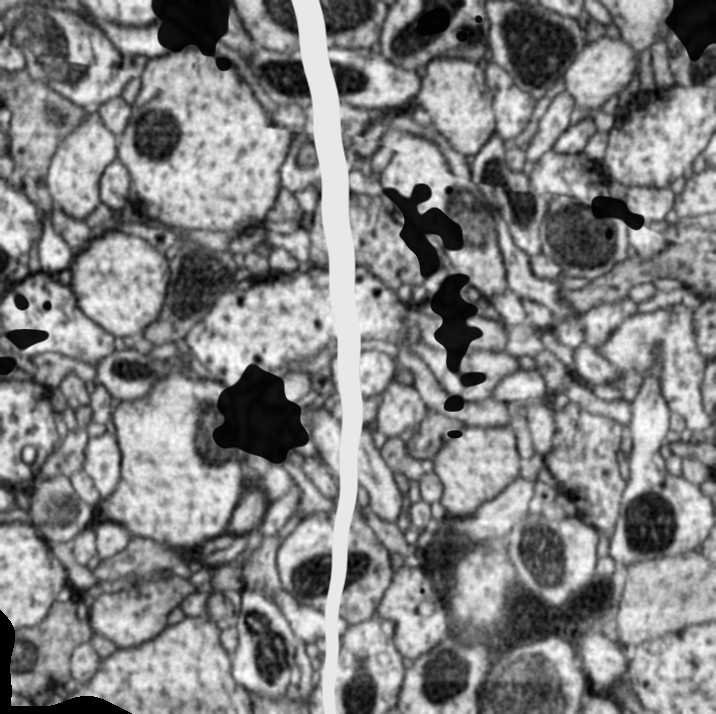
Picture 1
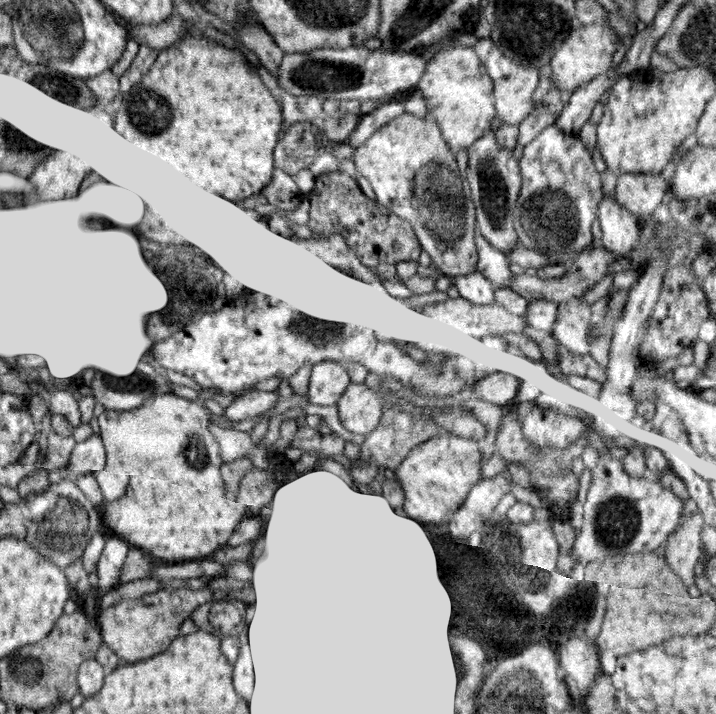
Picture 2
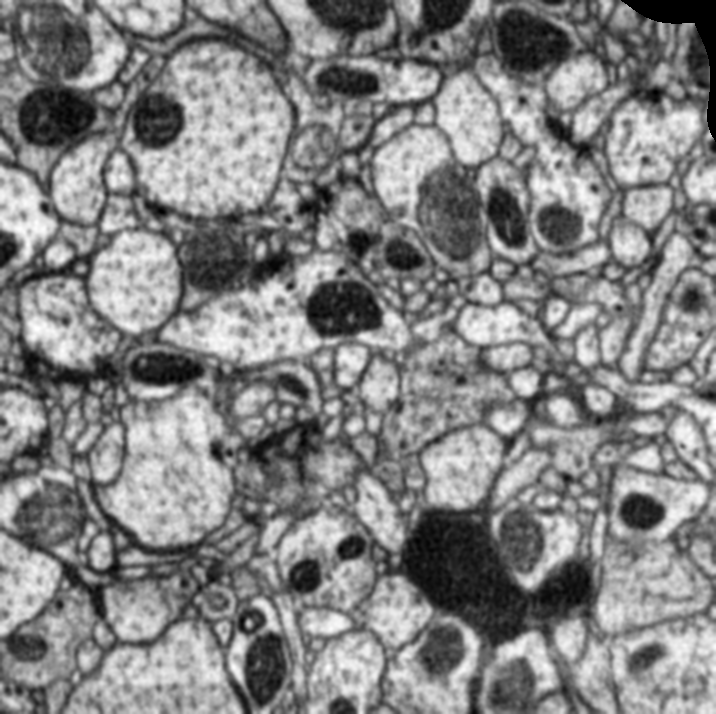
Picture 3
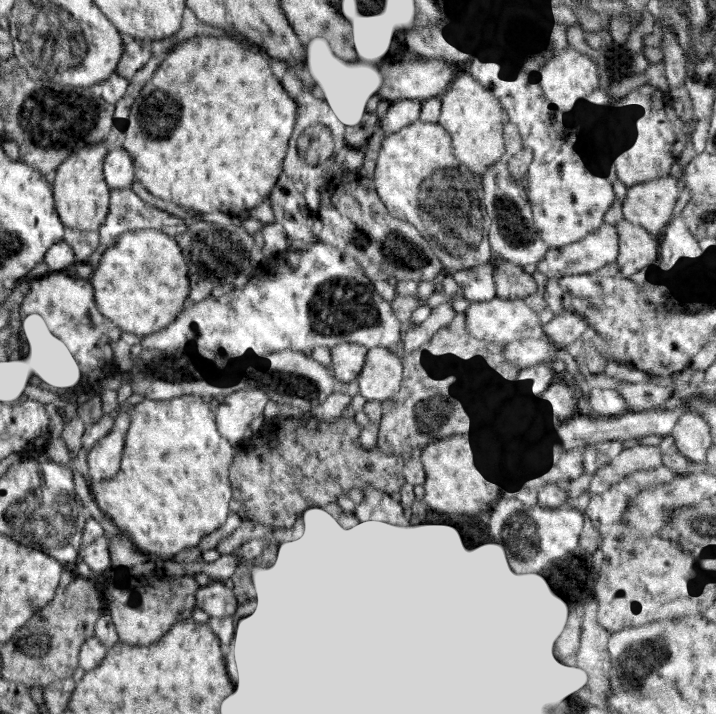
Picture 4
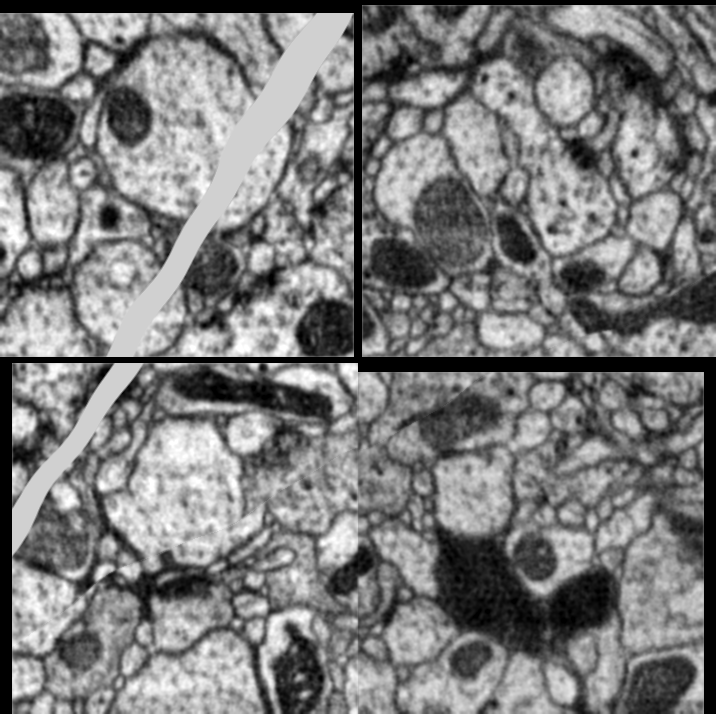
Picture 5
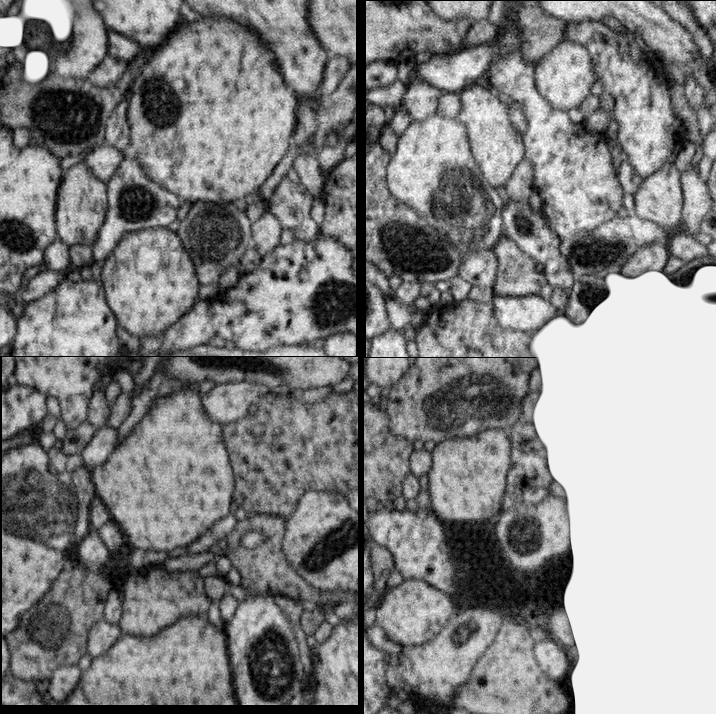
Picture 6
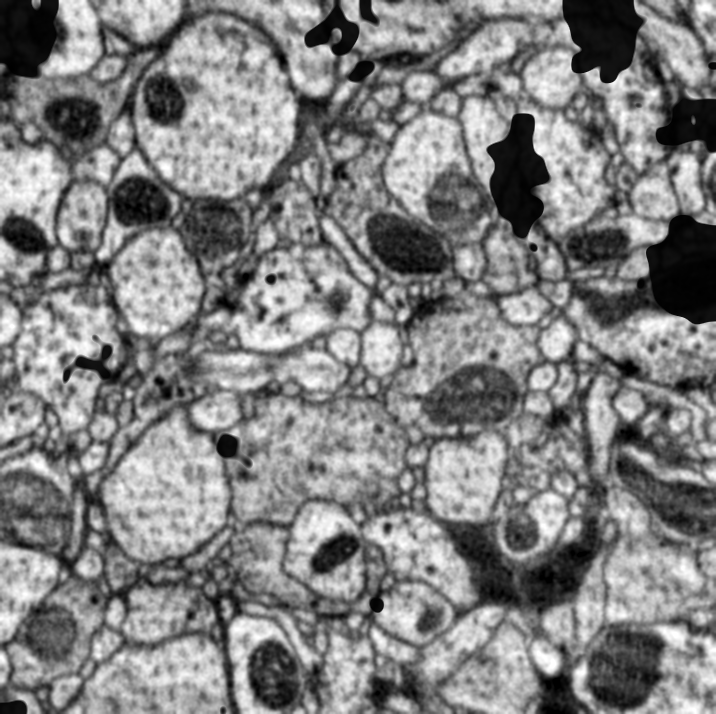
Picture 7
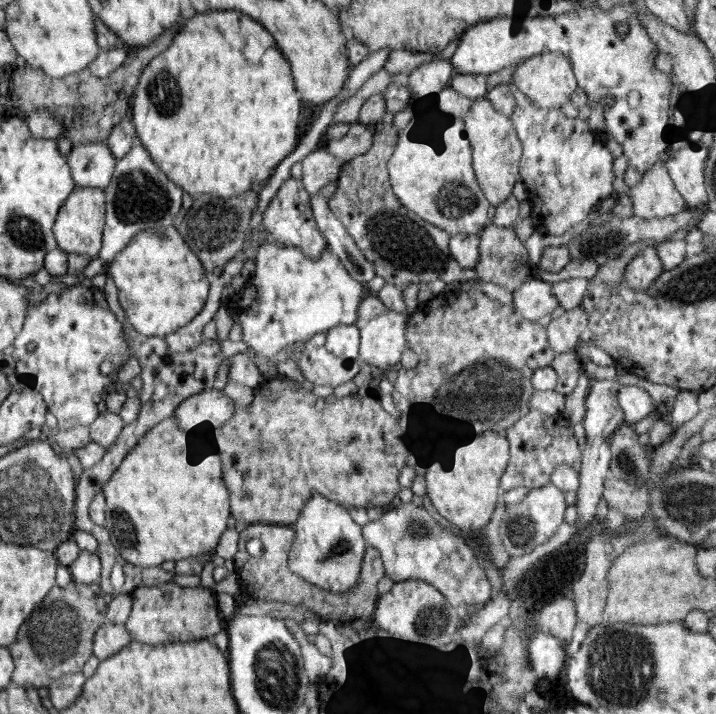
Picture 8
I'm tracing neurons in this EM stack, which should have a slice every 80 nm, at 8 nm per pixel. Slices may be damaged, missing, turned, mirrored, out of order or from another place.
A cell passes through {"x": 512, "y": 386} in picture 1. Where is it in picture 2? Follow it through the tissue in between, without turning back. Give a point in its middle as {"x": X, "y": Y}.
{"x": 500, "y": 388}

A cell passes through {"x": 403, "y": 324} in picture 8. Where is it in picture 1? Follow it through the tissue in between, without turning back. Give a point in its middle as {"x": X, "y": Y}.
{"x": 401, "y": 409}

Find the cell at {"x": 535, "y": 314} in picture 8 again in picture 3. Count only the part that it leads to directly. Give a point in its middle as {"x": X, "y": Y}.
{"x": 482, "y": 326}

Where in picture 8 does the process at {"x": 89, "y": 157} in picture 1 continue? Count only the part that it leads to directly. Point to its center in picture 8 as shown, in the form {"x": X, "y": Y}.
{"x": 79, "y": 229}

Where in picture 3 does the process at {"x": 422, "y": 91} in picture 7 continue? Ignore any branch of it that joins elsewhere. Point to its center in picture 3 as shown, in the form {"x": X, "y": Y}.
{"x": 400, "y": 118}

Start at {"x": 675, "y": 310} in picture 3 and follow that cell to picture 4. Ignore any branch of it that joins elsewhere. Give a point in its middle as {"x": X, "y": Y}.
{"x": 659, "y": 328}

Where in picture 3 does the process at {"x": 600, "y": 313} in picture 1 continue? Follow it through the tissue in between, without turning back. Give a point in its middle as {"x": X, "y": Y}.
{"x": 587, "y": 344}

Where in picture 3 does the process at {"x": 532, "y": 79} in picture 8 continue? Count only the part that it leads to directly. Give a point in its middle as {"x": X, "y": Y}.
{"x": 578, "y": 77}

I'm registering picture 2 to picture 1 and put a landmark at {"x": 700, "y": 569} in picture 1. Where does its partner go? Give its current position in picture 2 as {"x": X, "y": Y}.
{"x": 657, "y": 576}

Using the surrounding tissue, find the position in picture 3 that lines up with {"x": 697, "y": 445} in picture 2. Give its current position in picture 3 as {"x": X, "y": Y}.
{"x": 708, "y": 452}

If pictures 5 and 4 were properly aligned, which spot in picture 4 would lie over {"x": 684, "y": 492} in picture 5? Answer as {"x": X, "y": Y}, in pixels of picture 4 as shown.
{"x": 666, "y": 469}

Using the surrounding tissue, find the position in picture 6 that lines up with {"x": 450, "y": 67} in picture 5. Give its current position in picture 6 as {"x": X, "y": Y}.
{"x": 461, "y": 54}

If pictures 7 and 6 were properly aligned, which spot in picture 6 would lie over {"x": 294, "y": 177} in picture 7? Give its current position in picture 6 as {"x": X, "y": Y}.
{"x": 291, "y": 175}

